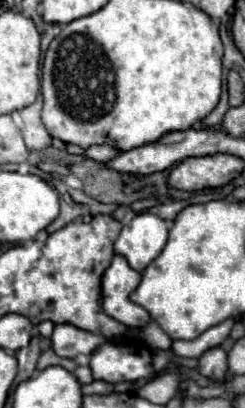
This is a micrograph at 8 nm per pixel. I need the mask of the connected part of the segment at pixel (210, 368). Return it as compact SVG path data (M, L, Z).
M216 346L216 348L210 348L206 350L202 356L200 356L200 366L198 366L198 372L202 376L208 376L208 378L214 378L214 380L226 380L228 378L228 362L226 362L226 352Z

